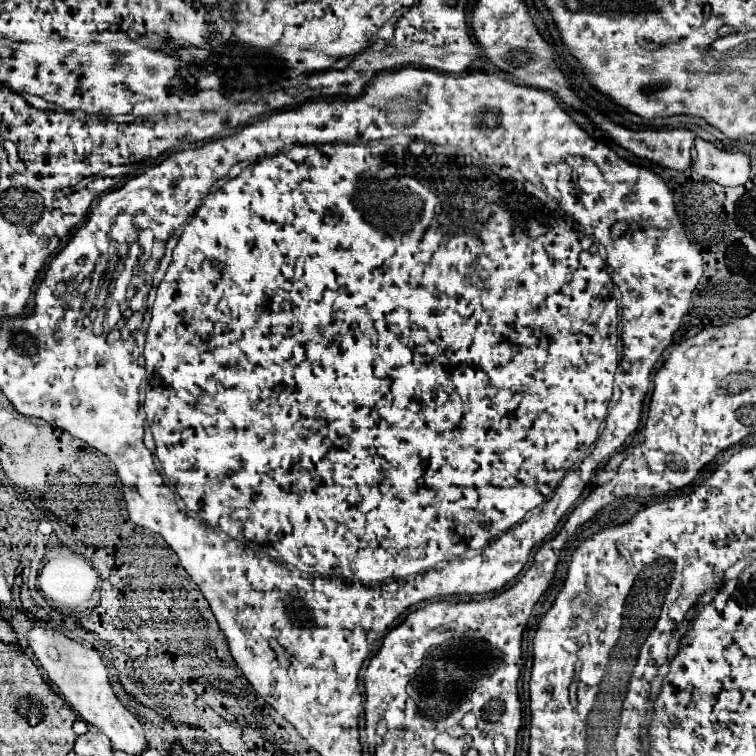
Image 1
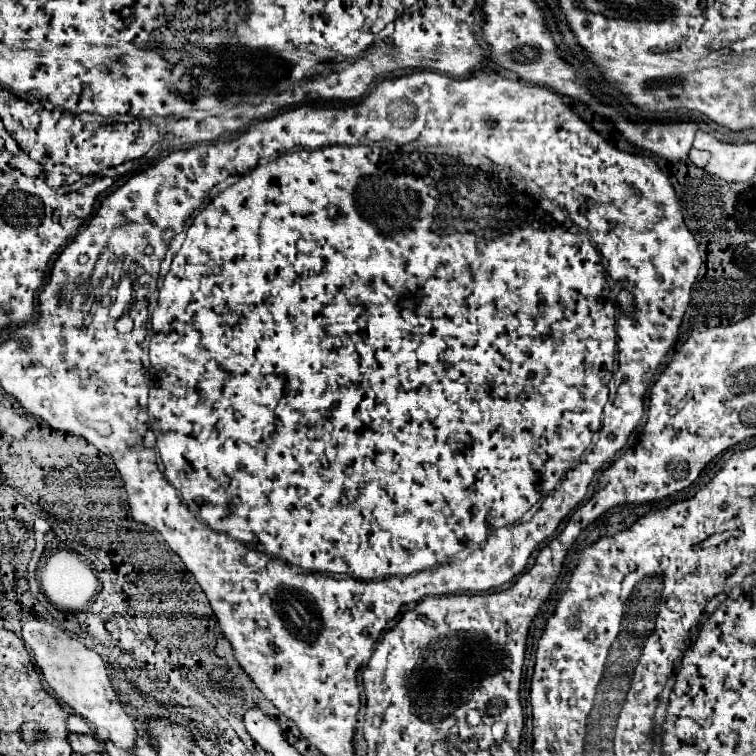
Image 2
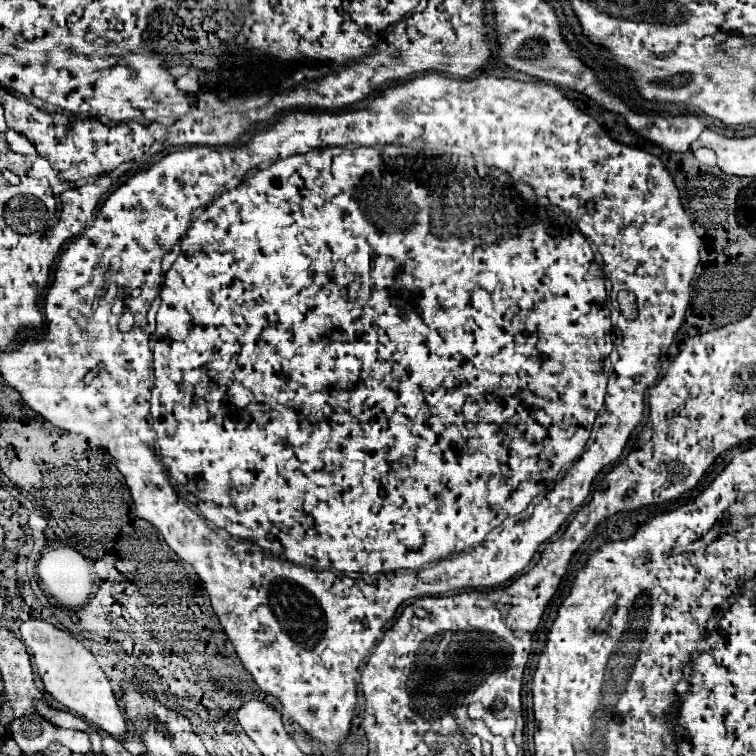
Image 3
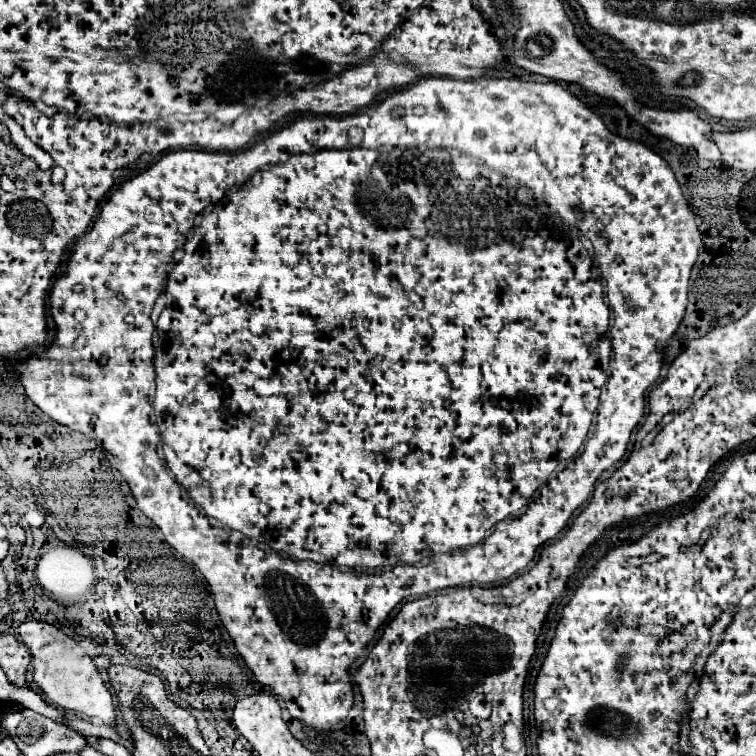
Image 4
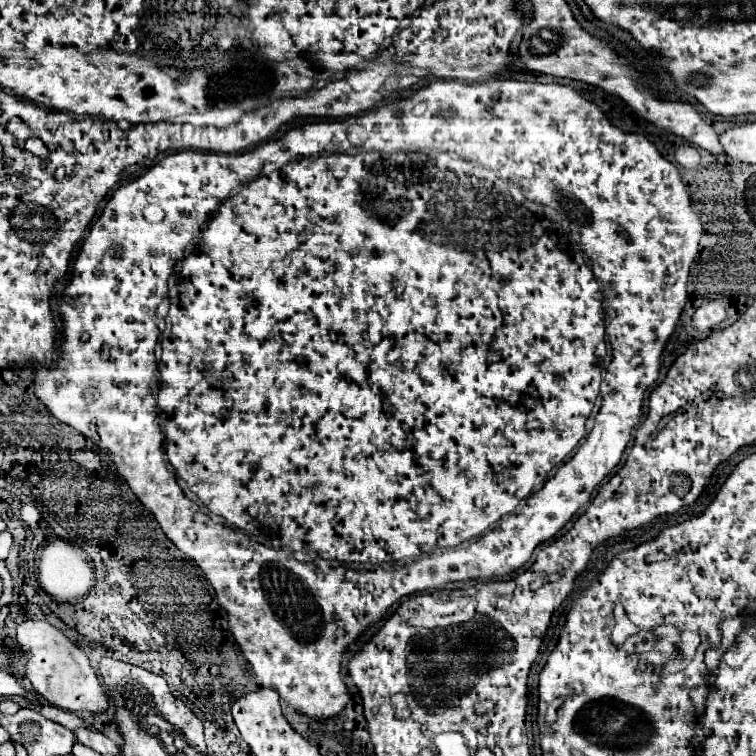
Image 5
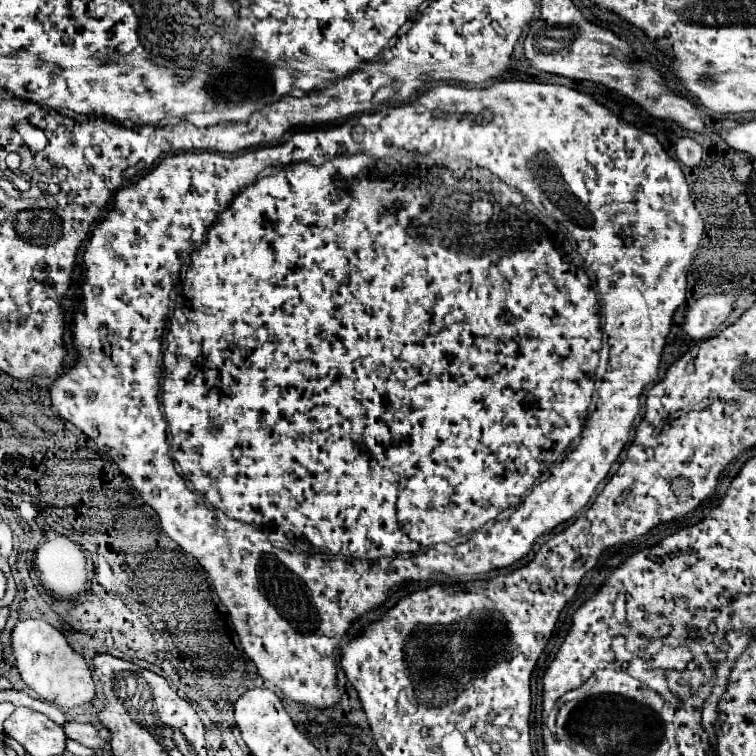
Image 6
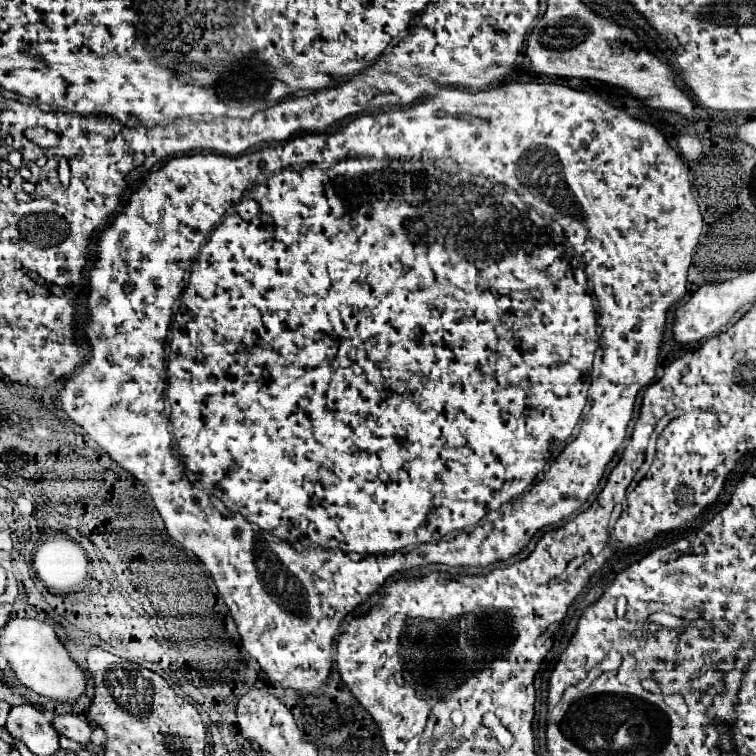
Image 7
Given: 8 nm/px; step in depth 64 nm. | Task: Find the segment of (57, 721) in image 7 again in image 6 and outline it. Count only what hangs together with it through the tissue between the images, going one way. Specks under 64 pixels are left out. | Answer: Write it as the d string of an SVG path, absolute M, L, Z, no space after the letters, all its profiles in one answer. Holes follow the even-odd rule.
M68 722L64 724L66 734L70 736L70 740L76 740L92 750L104 750L106 742L98 736L98 730L92 724L80 724L80 722Z

